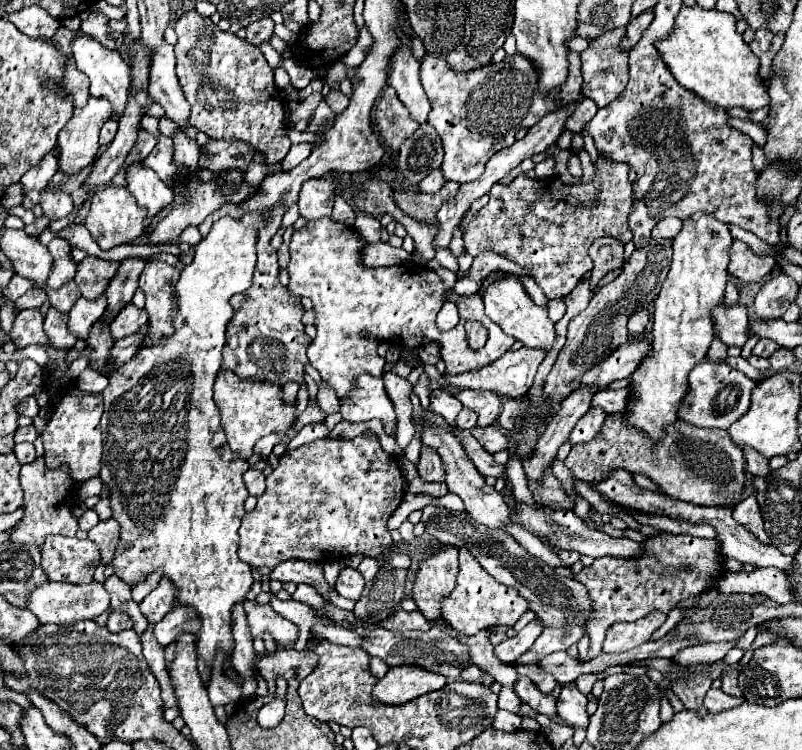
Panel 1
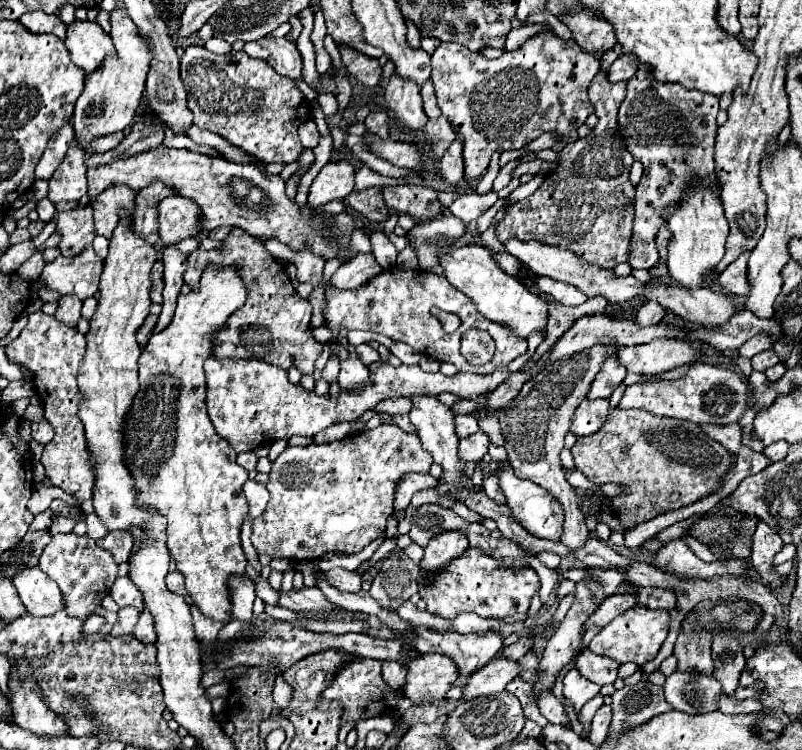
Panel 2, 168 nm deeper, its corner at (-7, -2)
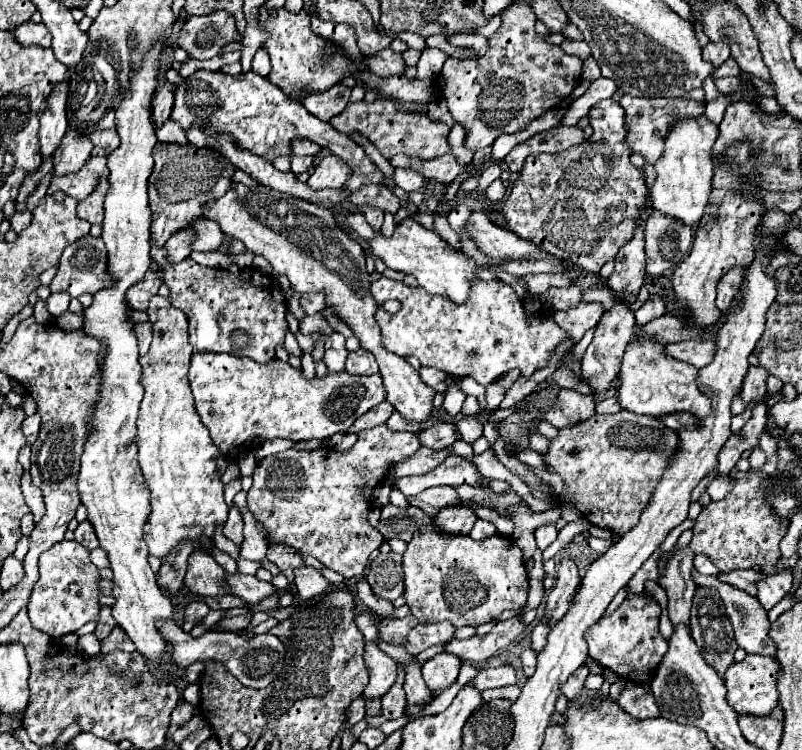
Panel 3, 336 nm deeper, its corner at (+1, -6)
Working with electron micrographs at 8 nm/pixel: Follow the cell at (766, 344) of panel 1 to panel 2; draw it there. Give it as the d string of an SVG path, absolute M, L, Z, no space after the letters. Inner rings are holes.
M766 350L766 352L760 352L760 354L756 354L752 358L752 368L764 372L766 368L770 368L770 366L774 366L778 362L780 362L780 358L776 356L776 352L774 350Z

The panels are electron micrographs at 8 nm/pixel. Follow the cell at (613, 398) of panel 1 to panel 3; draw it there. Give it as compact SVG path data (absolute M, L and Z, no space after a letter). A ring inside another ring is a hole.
M632 338L620 368L618 402L622 410L634 414L666 416L676 412L688 412L696 418L706 418L712 412L712 394L702 392L696 378L698 378L698 368L666 356L662 344L650 338L642 338L642 340Z

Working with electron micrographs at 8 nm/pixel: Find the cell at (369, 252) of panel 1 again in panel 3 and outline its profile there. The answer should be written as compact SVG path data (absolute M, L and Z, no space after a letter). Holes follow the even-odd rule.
M310 292L302 296L302 308L306 314L316 314L326 308L326 294L324 292Z

